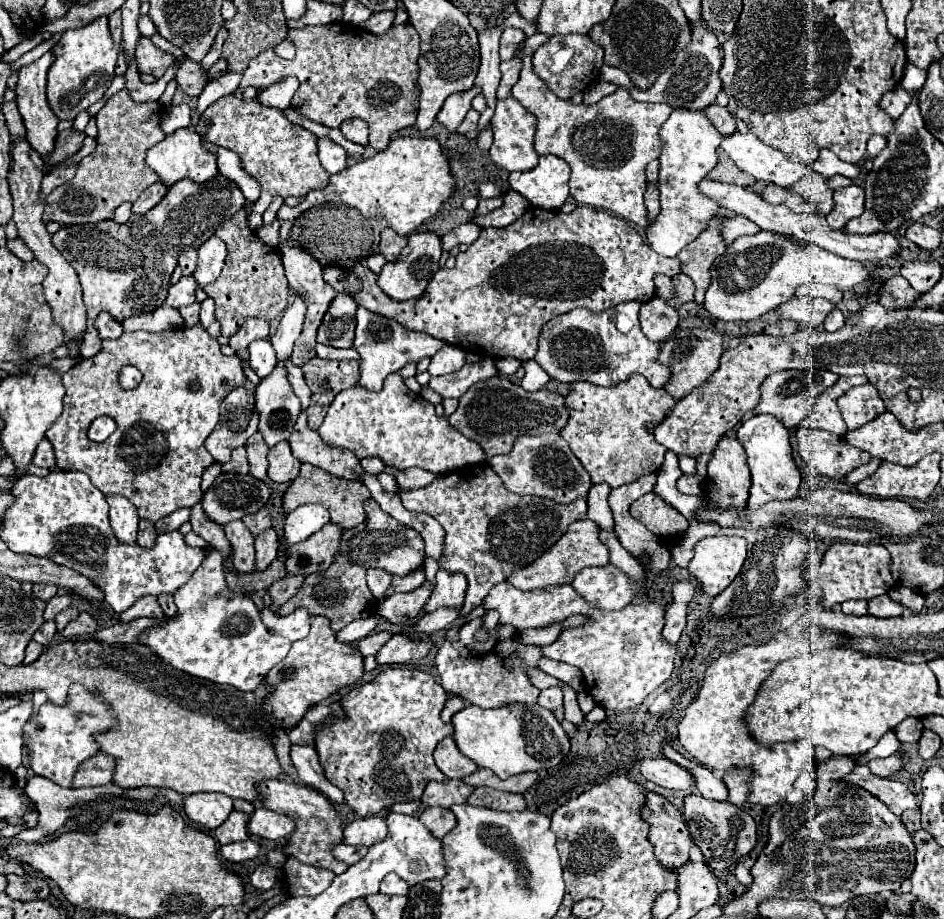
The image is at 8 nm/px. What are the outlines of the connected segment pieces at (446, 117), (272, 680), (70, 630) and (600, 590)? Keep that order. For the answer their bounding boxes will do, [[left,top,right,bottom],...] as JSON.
[[437,87,481,131],[263,615,363,733],[63,611,97,639],[573,565,635,611]]

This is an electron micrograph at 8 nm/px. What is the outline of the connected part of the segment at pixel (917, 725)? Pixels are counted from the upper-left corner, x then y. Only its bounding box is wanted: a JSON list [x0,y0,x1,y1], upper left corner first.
[895,719,923,743]

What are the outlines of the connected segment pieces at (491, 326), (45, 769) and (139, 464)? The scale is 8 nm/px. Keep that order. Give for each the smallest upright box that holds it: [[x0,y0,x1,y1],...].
[[323,205,681,361],[23,683,115,787],[47,323,255,523]]

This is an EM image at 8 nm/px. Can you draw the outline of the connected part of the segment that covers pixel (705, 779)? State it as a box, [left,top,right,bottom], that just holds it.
[663,745,729,801]

